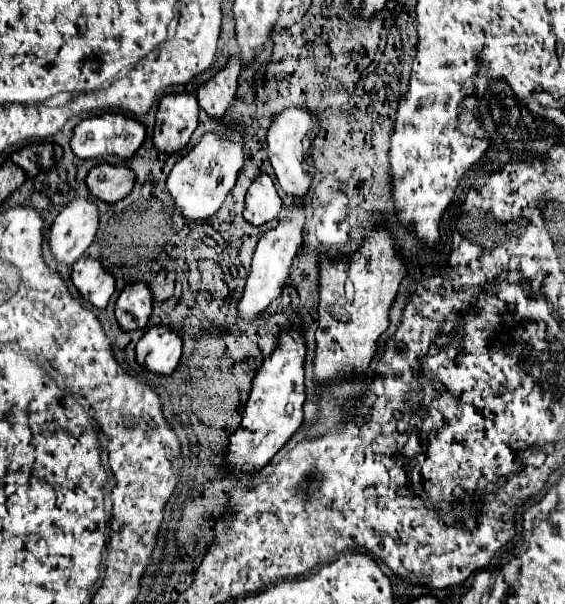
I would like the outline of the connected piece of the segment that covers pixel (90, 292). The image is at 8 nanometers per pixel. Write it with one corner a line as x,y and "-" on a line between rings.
81,257
73,265
71,281
77,287
83,301
89,301
97,309
105,309
109,303
109,297
115,289
115,279
111,273
103,269
103,265
95,259

